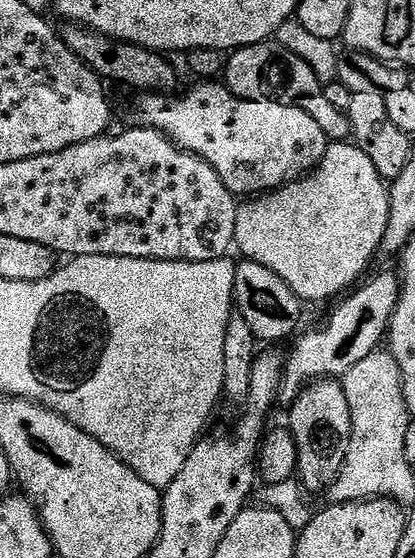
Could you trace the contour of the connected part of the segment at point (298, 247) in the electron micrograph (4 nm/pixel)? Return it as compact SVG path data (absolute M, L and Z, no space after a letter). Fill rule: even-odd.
M332 143L318 168L306 178L244 203L247 205L240 210L239 216L234 217L234 247L237 252L239 248L244 261L260 264L265 270L277 274L277 278L284 280L300 301L342 297L379 252L389 207L389 192L383 187L383 177L354 143Z

